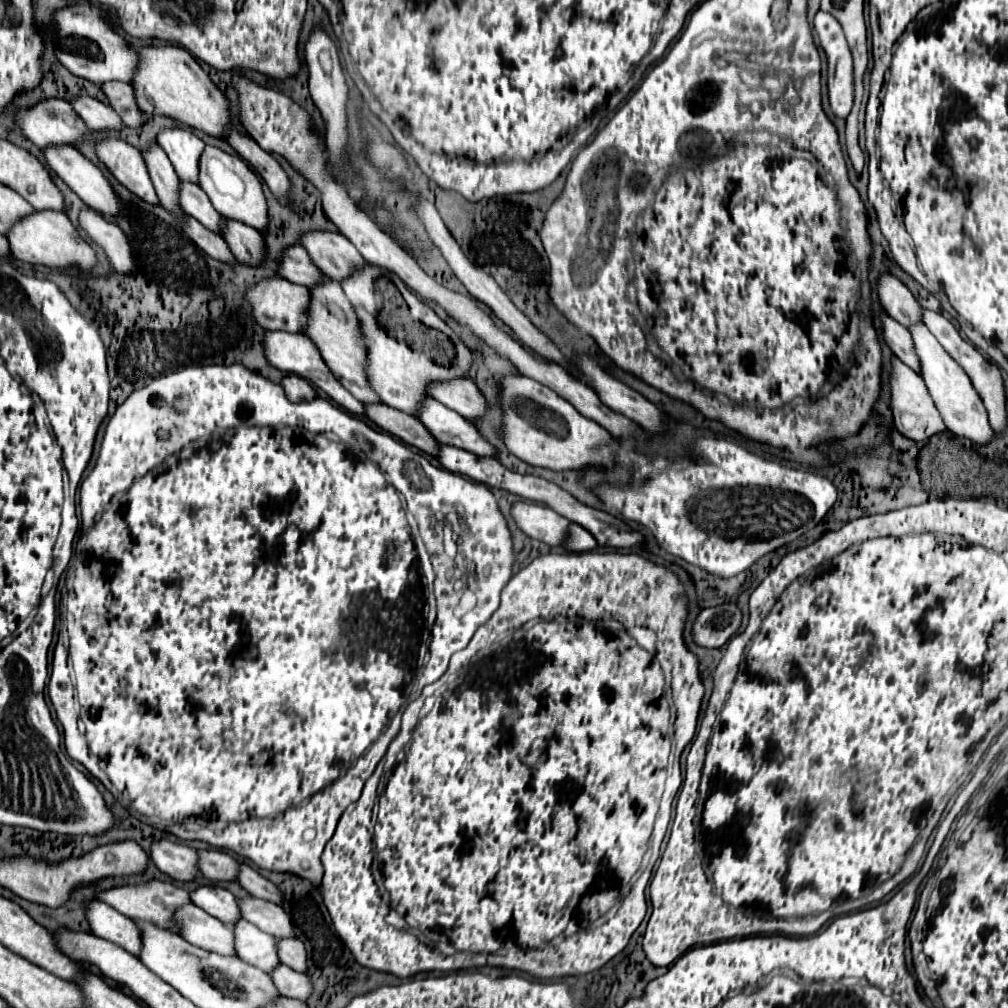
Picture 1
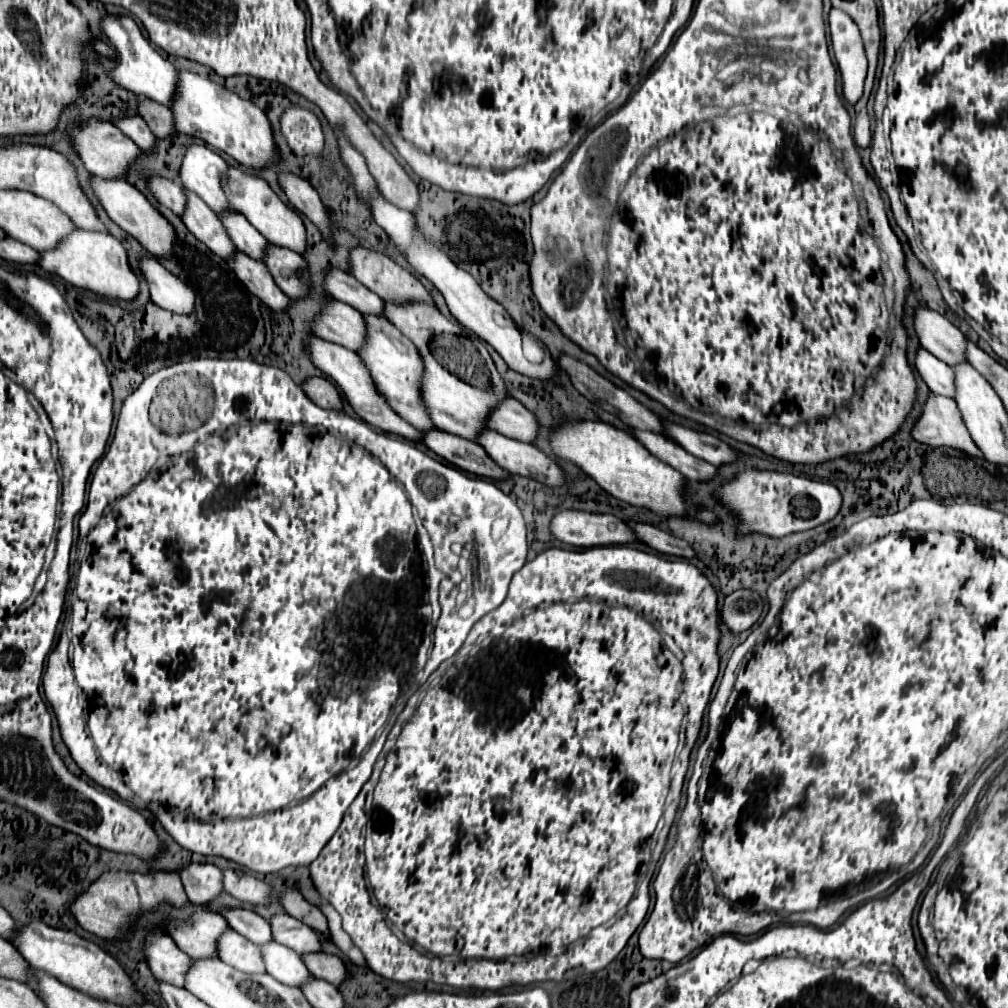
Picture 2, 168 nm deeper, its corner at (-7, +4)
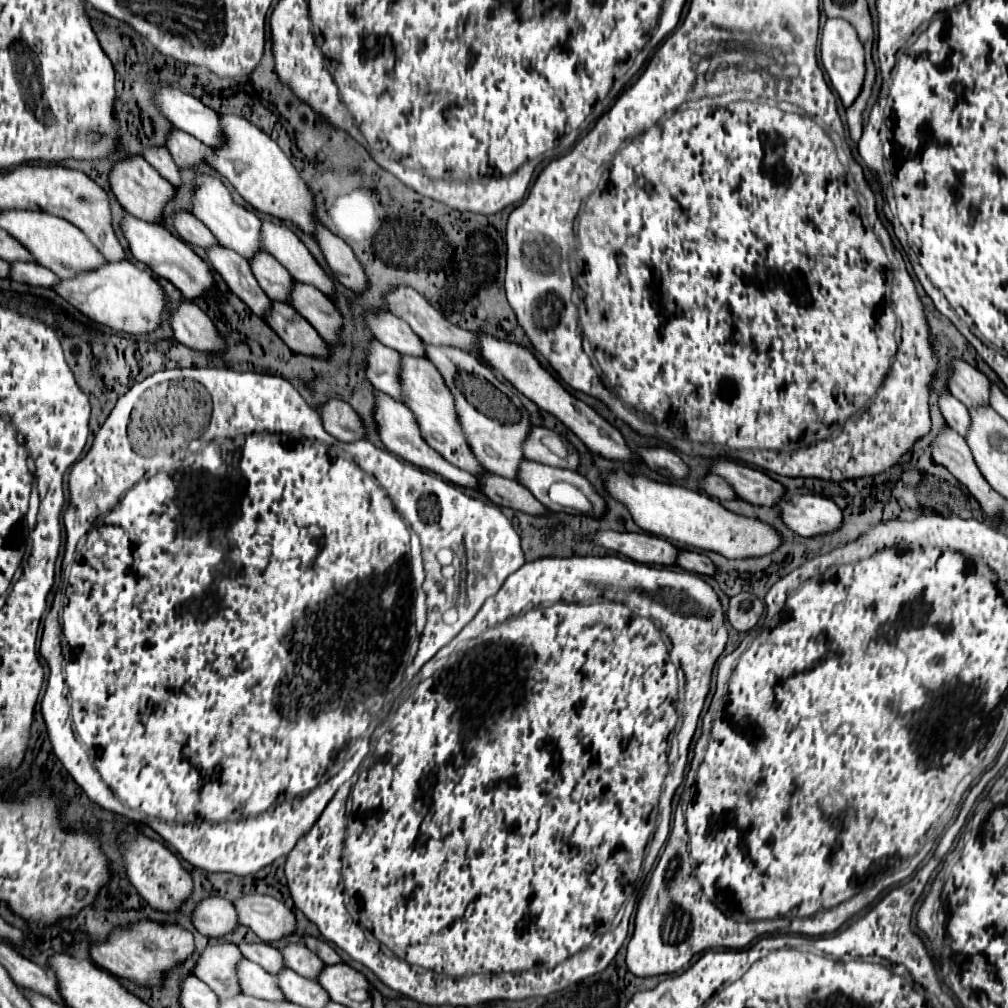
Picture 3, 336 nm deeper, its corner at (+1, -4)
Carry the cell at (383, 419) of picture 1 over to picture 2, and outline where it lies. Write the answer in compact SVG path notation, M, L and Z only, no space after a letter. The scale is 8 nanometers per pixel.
M442 429L424 433L424 445L462 471L468 471L468 473L474 473L480 477L490 477L494 481L512 479L508 471L504 471L500 465L496 465L488 457L488 453L484 453L484 449L480 449L480 445L466 441L462 437L450 435Z

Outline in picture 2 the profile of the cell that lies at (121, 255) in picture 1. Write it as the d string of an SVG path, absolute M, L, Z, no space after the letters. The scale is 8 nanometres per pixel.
M154 257L142 259L140 269L146 275L152 301L158 307L168 309L172 313L180 313L180 315L192 313L196 295L192 293L192 289L188 285L184 285L184 281L180 281L180 277L168 273L160 265L160 261Z

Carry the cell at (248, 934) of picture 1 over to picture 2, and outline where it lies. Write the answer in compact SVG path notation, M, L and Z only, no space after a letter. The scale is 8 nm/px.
M270 941L268 945L260 947L266 963L266 971L280 983L300 987L304 981L312 981L312 973L306 969L300 955L296 955L292 949Z

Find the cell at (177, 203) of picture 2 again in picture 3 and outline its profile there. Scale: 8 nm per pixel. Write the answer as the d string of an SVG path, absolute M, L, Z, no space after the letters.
M176 211L174 213L174 227L178 231L178 235L190 243L190 245L198 245L198 247L208 247L208 245L216 245L216 237L210 233L210 229L196 221L196 217L192 217L192 213L188 211Z

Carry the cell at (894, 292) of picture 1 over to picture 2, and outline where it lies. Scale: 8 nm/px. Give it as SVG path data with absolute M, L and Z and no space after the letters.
M918 307L914 325L922 347L928 349L934 357L940 357L940 361L944 361L950 367L958 363L968 363L968 339L946 317L942 317L936 311L930 311L928 307Z

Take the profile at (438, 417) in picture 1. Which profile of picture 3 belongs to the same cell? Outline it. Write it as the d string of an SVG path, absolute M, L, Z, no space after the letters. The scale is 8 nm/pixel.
M520 461L518 467L518 481L548 509L552 511L564 511L564 507L556 505L550 501L548 497L548 489L552 483L556 481L566 481L572 483L574 487L578 487L592 503L594 507L594 517L602 517L602 513L606 511L606 503L604 499L594 491L594 487L588 483L588 479L584 479L580 473L570 471L570 469L560 469L560 467L550 467L550 465L542 465L536 461Z

